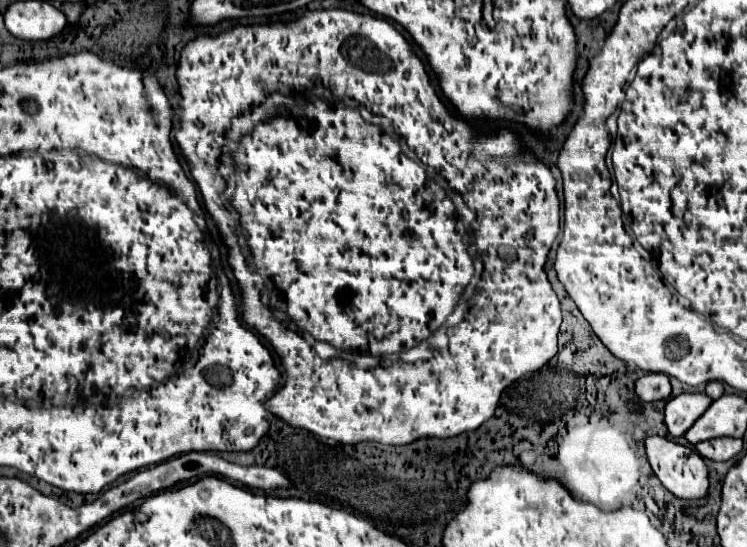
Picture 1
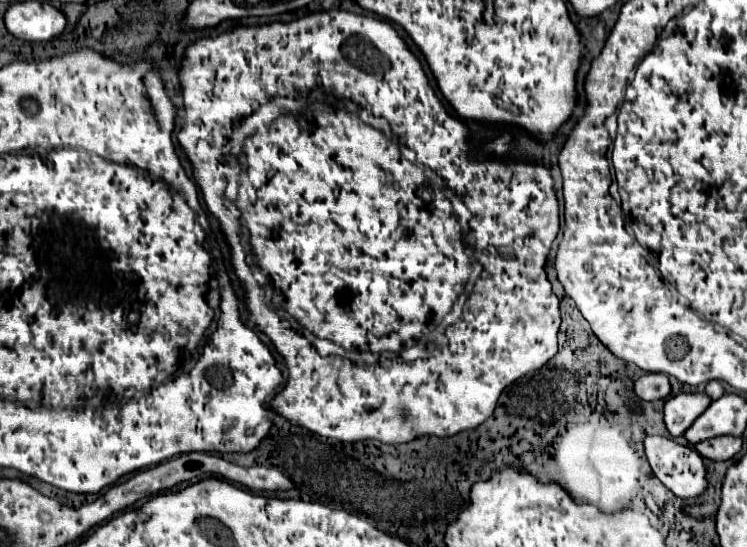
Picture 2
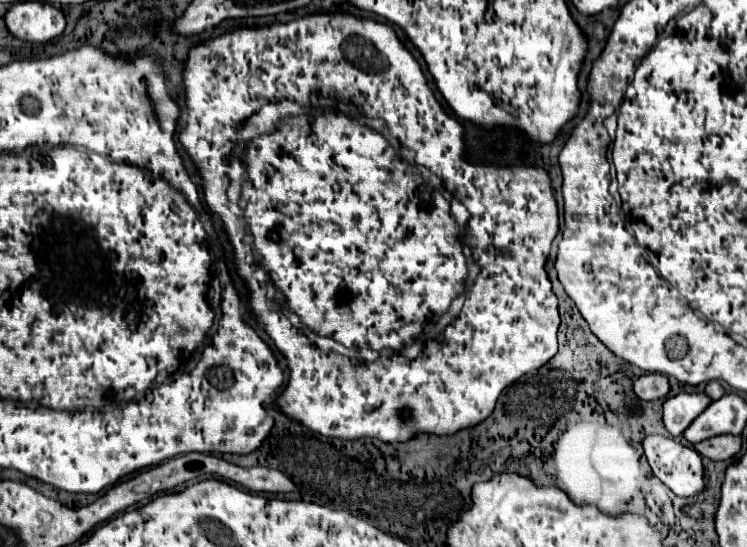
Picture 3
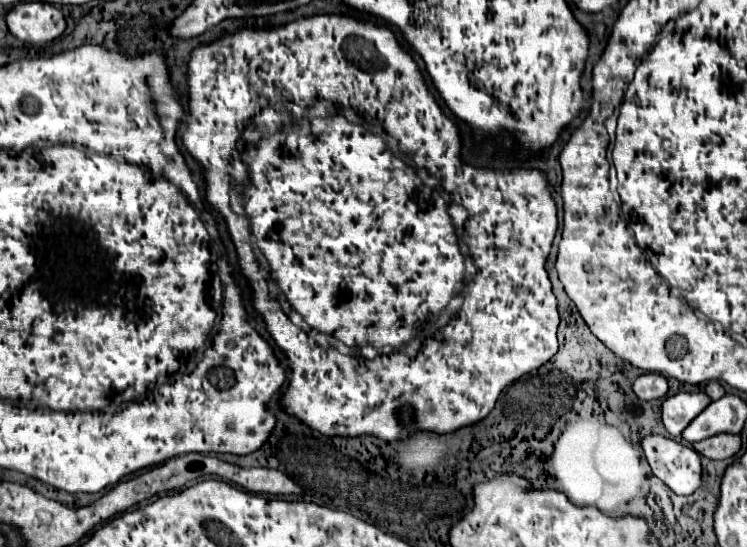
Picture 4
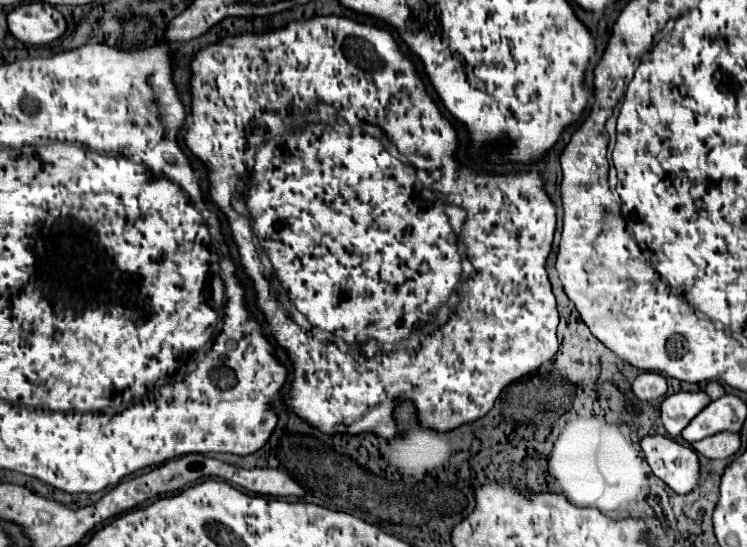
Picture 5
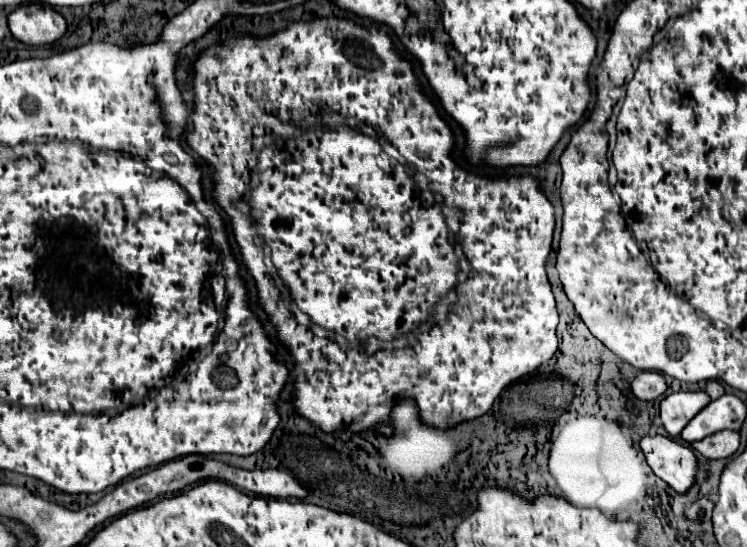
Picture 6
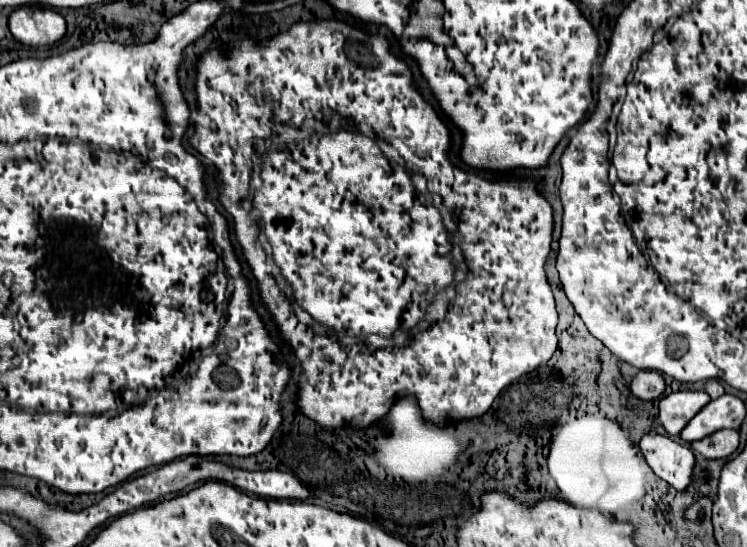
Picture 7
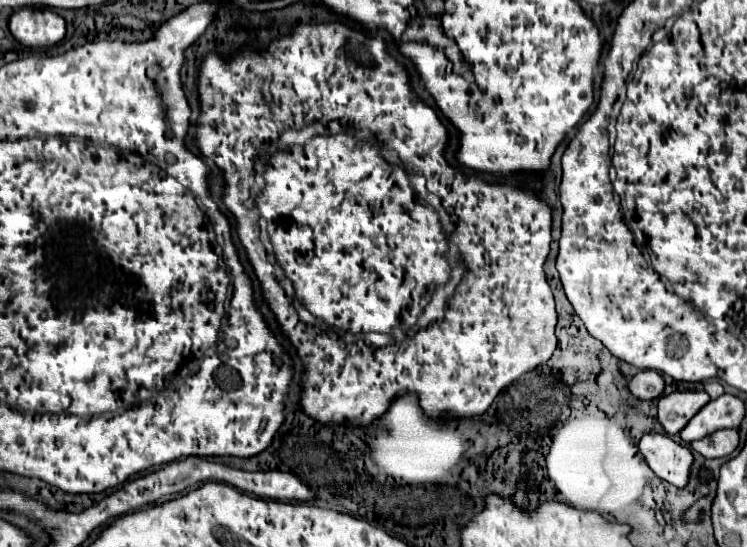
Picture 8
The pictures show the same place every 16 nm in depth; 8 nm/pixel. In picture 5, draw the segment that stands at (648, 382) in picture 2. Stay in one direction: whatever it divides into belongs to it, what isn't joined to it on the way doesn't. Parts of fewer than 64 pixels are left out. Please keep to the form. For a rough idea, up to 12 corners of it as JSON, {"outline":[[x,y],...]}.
{"outline":[[656,372],[640,374],[632,390],[640,400],[662,398],[666,378]]}

